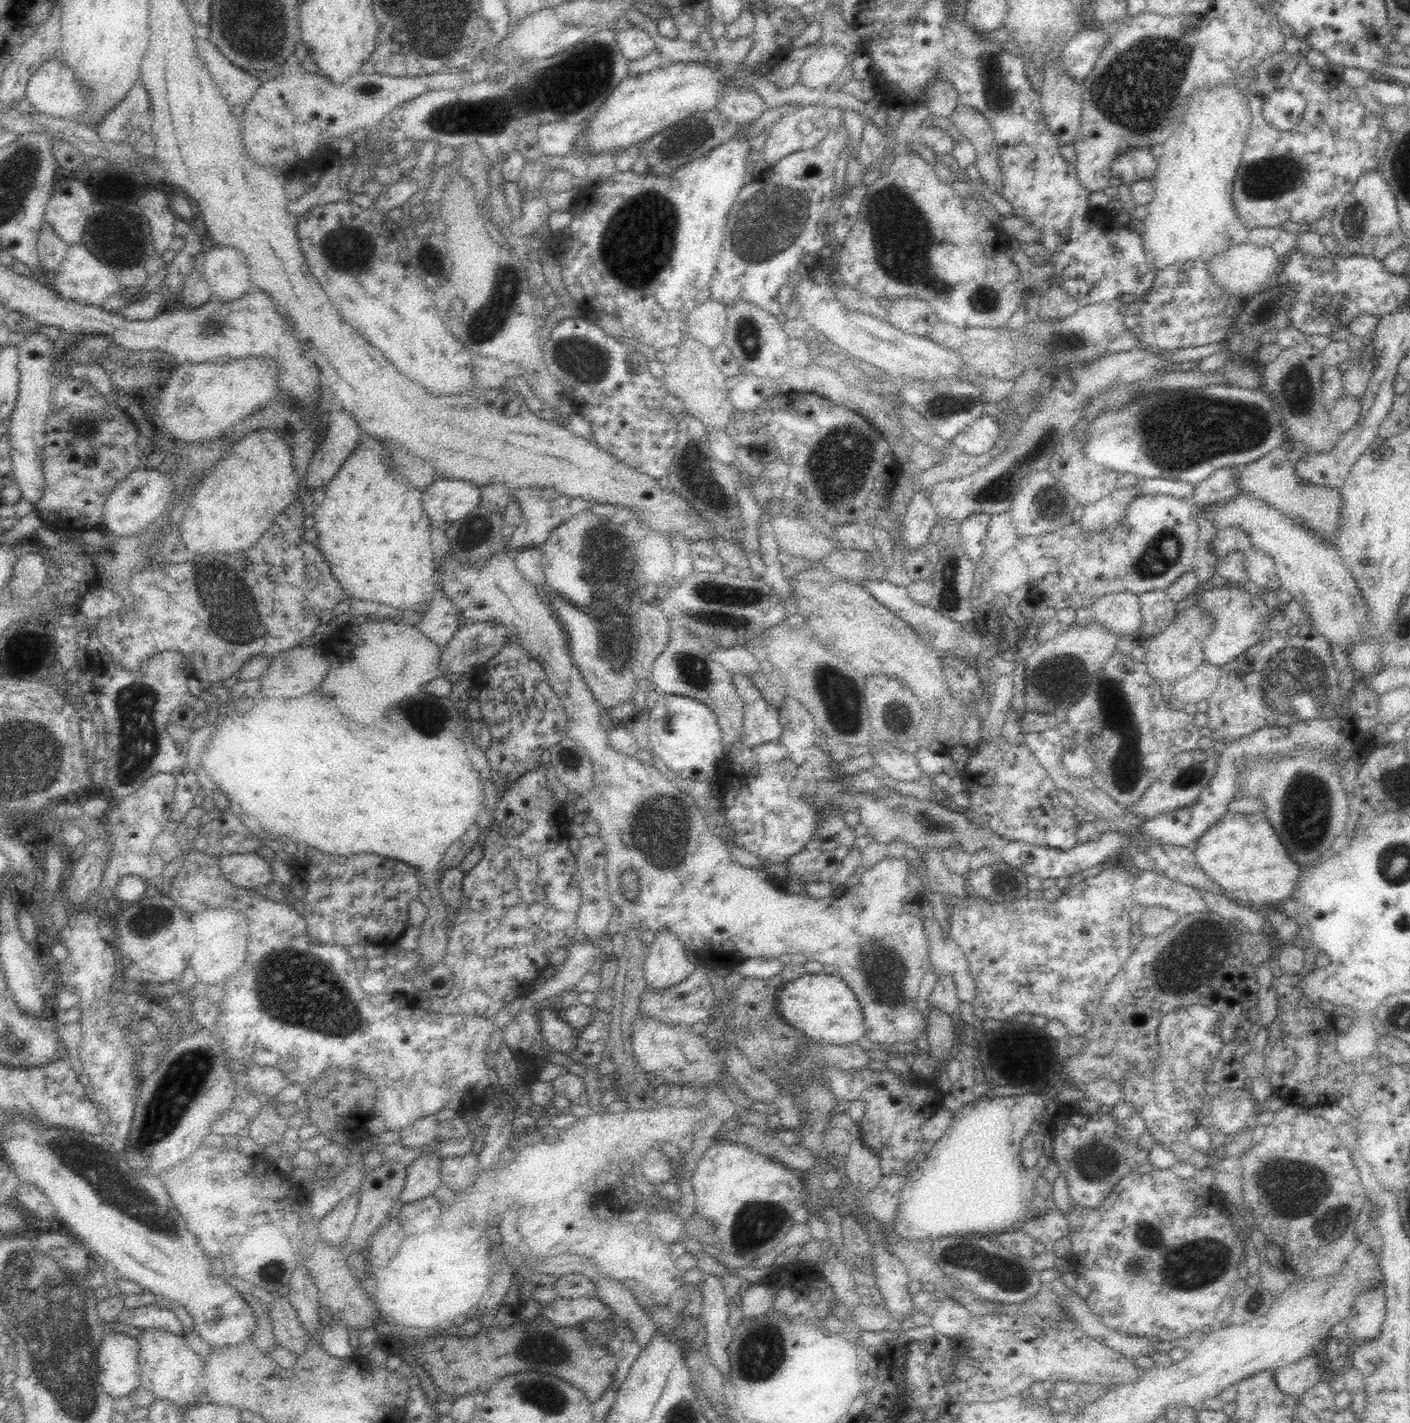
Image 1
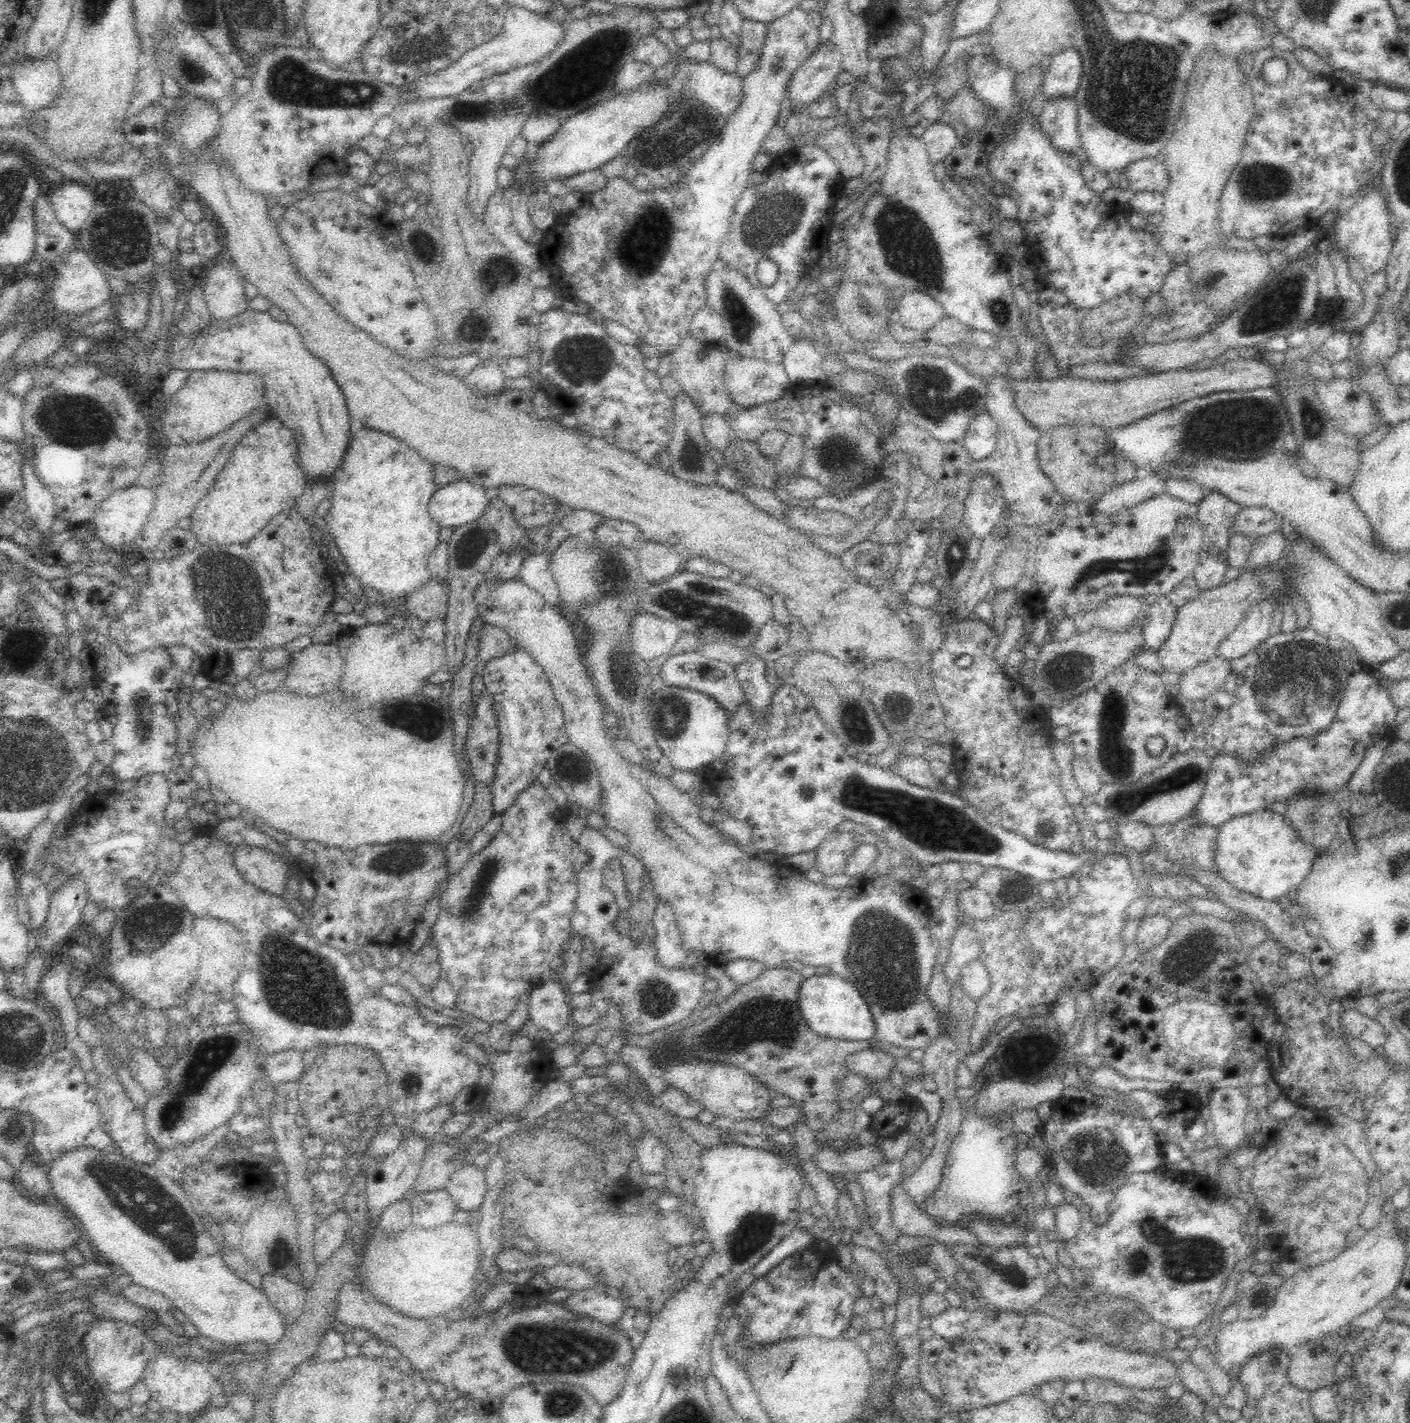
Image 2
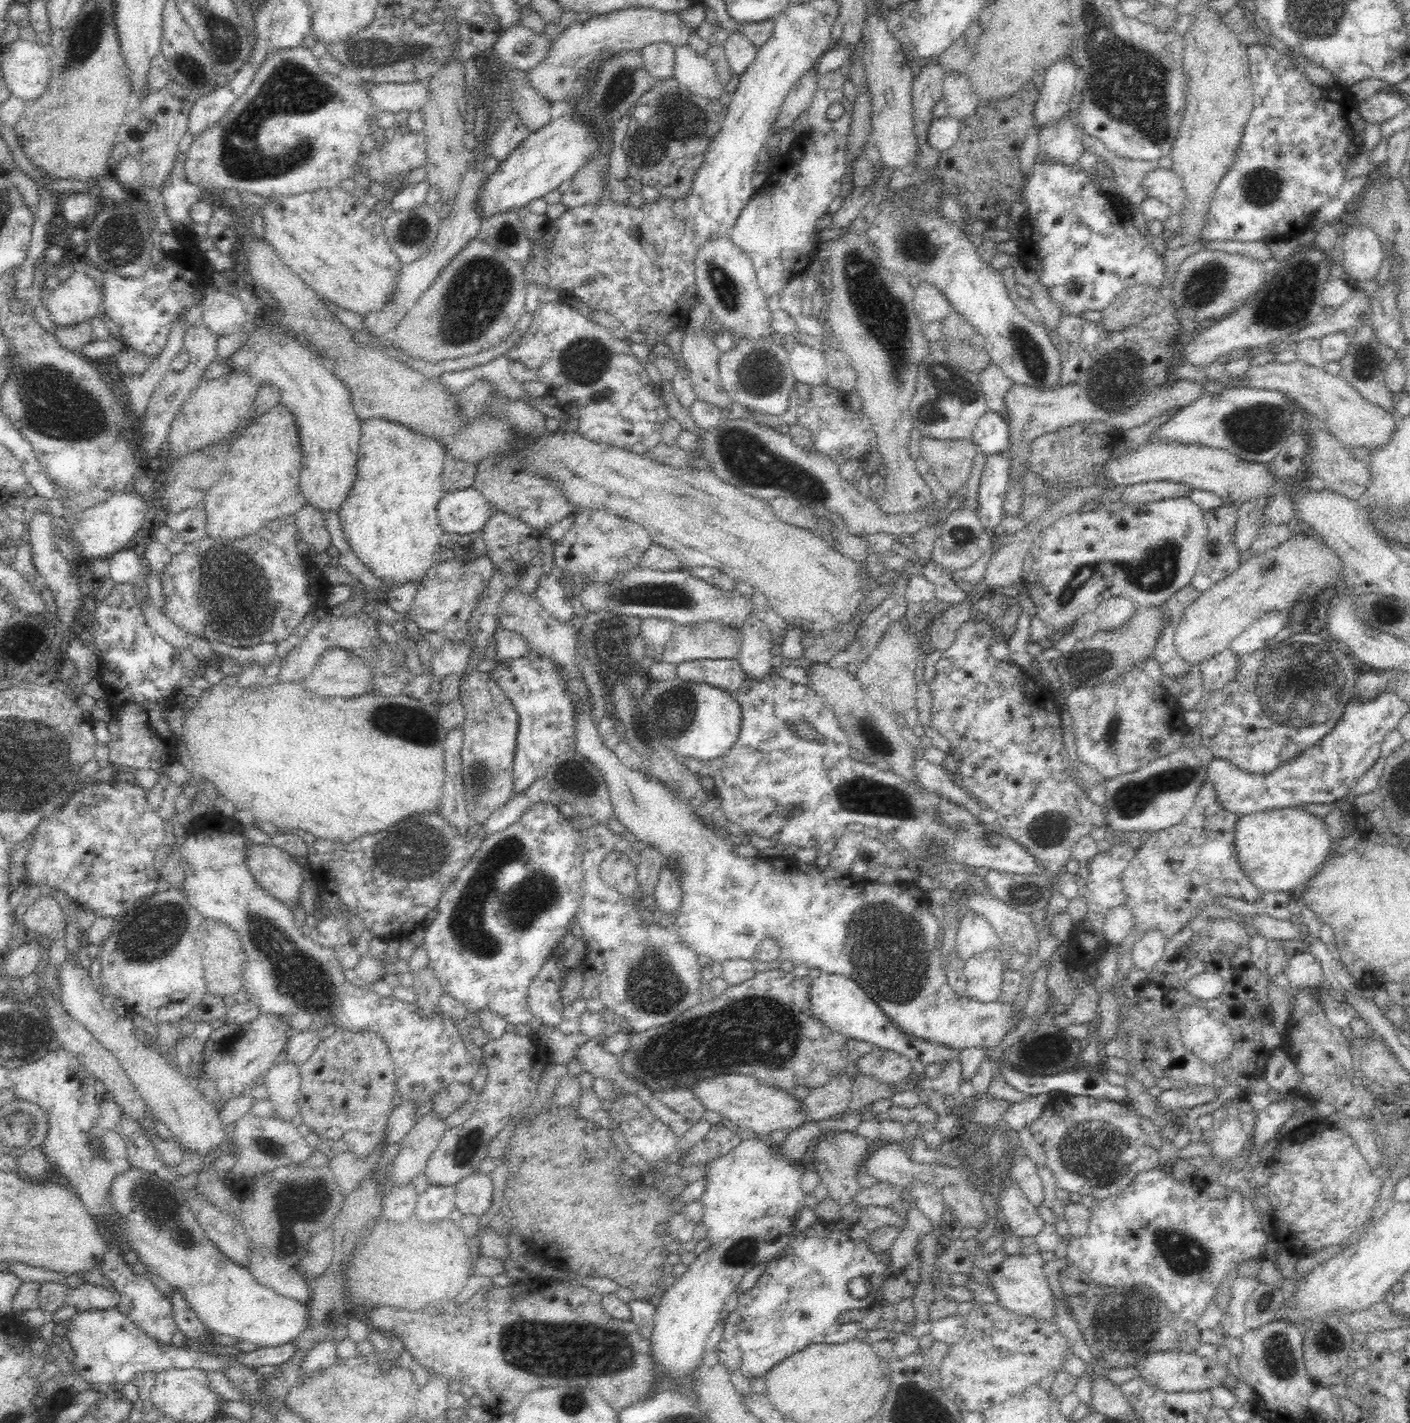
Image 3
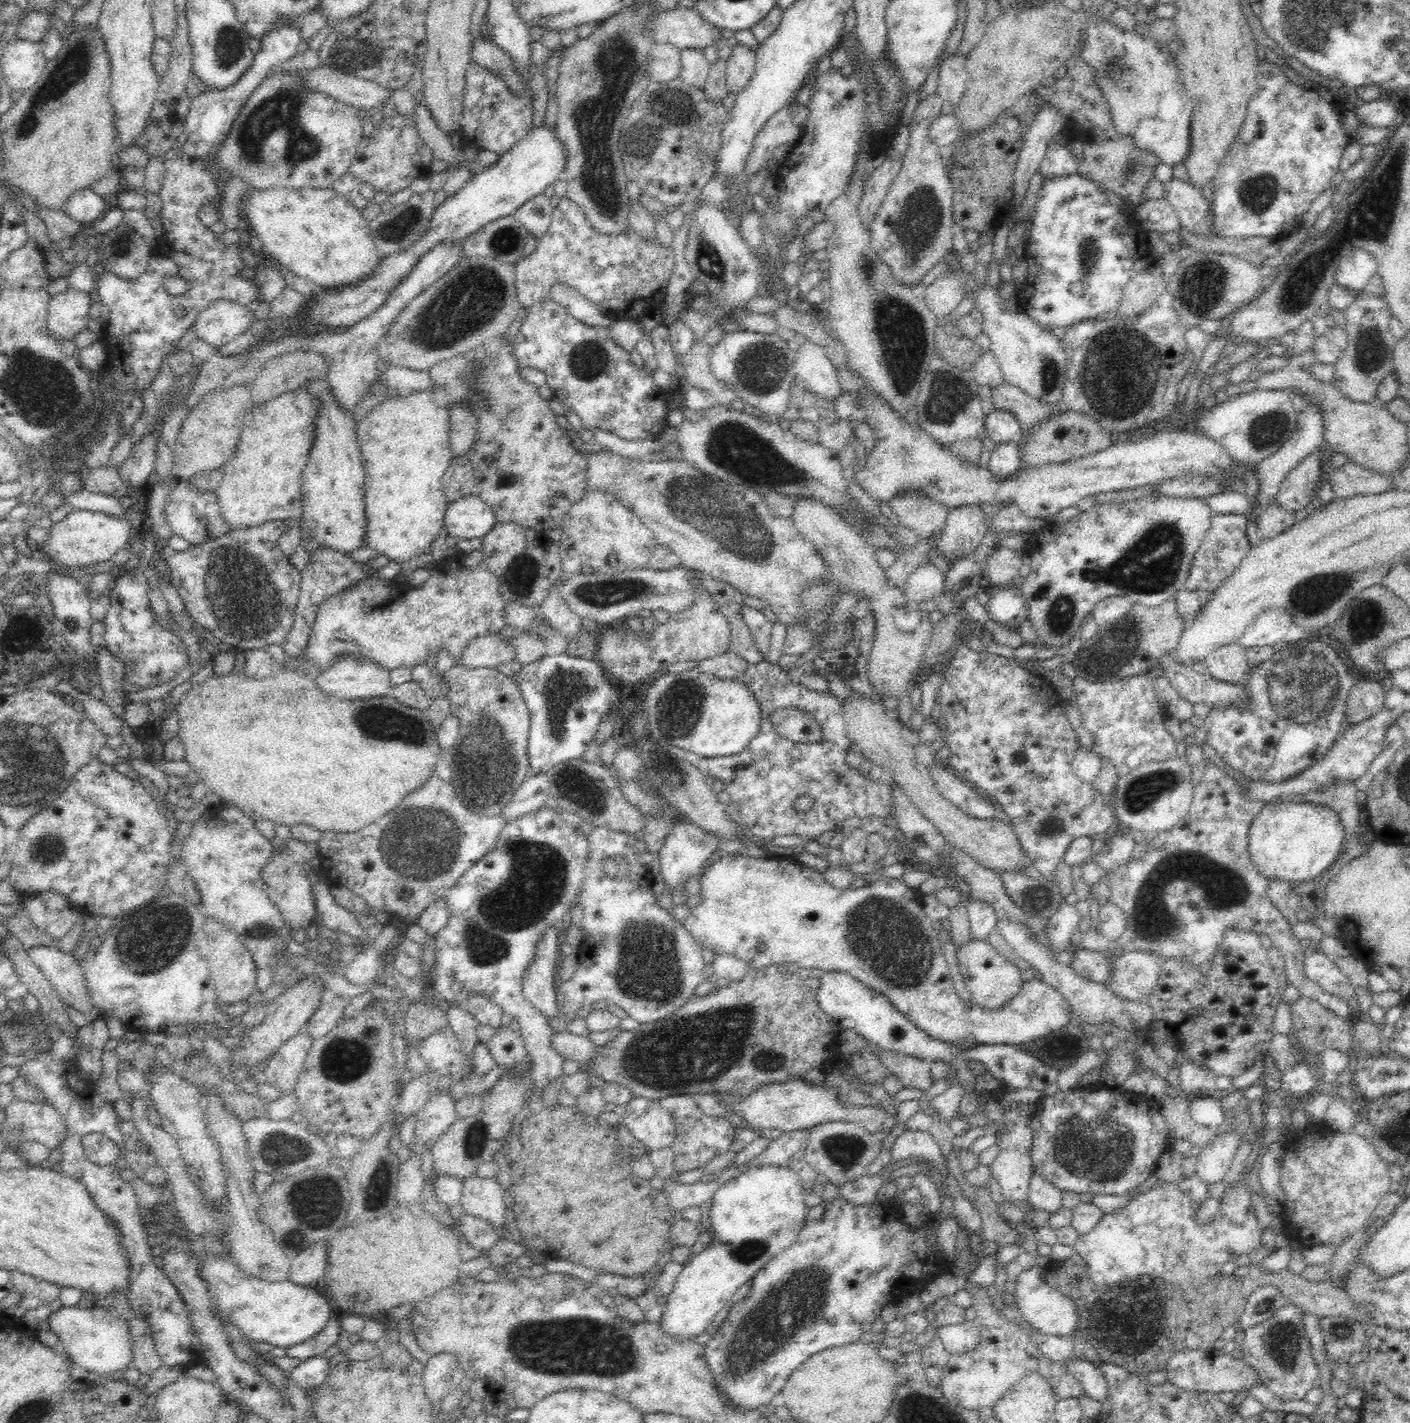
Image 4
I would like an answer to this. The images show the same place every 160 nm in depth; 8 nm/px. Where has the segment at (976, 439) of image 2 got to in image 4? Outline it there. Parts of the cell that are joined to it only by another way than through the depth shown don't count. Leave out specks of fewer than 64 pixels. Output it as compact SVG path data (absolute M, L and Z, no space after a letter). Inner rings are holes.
M995 409L985 416L982 432L994 445L1008 444L1016 440L1021 432L1014 414L1006 410Z

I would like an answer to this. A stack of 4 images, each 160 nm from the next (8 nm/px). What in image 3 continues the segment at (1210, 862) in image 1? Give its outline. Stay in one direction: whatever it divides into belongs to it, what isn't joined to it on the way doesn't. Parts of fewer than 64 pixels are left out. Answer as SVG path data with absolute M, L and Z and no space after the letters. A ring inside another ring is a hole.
M1299 807L1275 808L1242 815L1236 820L1236 830L1234 830L1236 859L1238 859L1244 875L1261 892L1288 893L1300 884L1308 884L1321 868L1324 860L1330 856L1330 850L1335 849L1334 843L1335 840L1328 835L1324 820Z

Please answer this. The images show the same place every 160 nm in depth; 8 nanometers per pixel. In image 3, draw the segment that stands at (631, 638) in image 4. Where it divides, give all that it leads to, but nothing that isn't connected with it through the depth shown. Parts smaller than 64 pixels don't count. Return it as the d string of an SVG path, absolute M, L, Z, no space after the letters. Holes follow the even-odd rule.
M720 622L677 625L661 652L662 662L686 662L702 659L736 659L739 635Z

